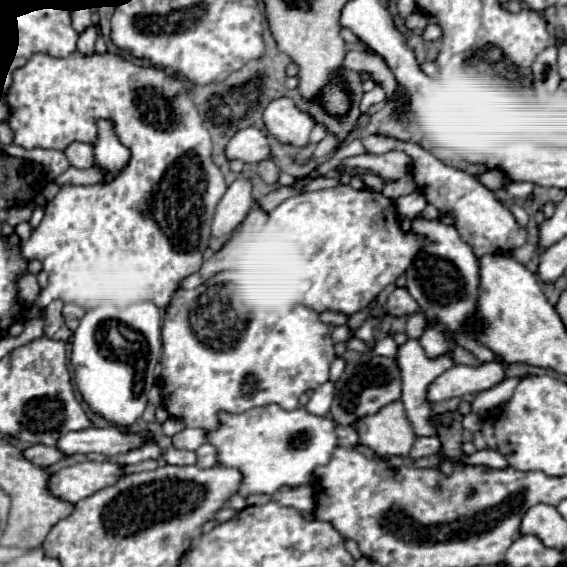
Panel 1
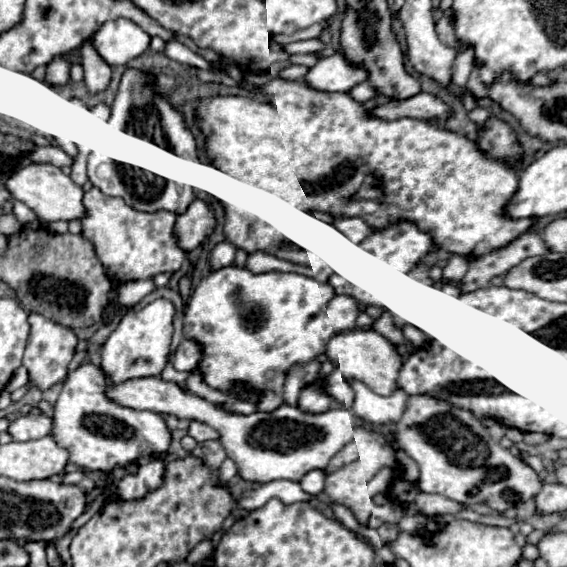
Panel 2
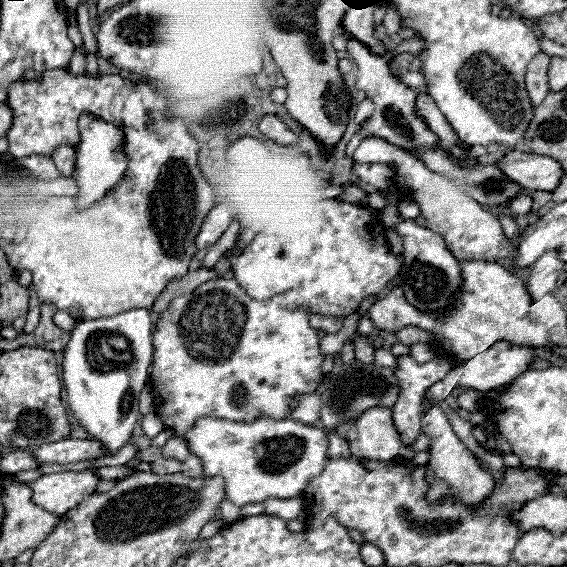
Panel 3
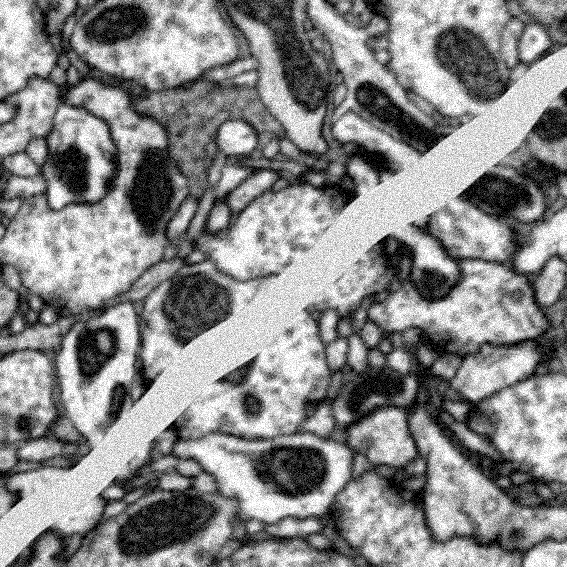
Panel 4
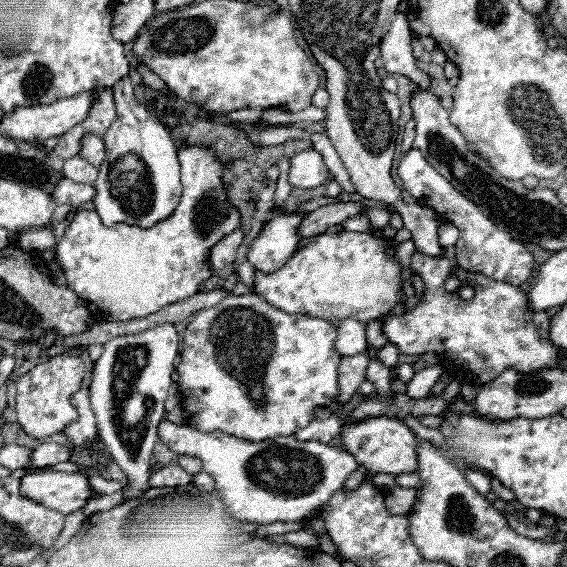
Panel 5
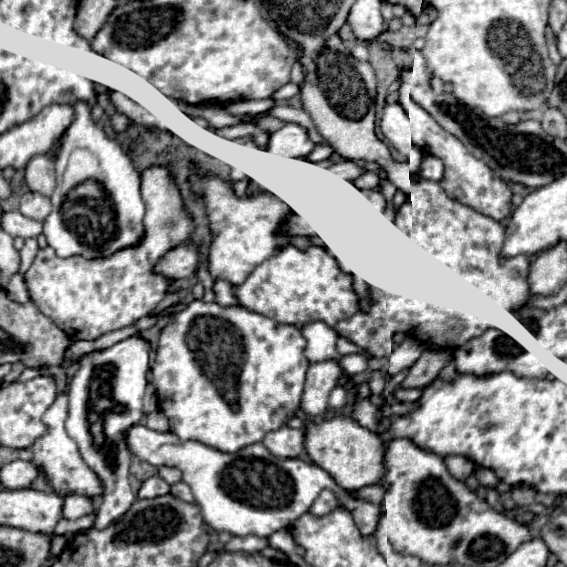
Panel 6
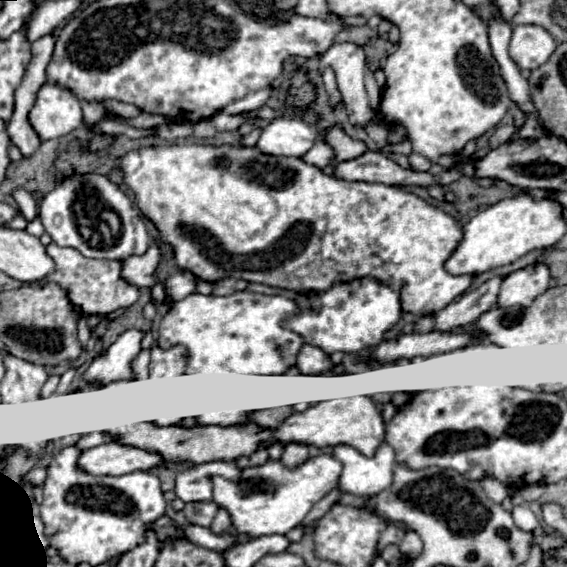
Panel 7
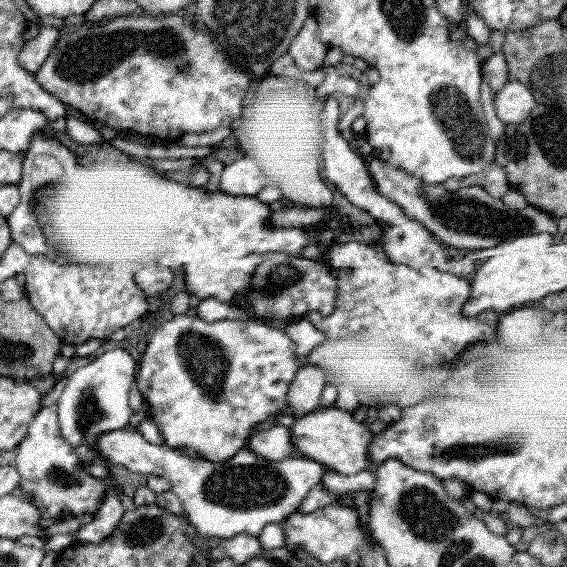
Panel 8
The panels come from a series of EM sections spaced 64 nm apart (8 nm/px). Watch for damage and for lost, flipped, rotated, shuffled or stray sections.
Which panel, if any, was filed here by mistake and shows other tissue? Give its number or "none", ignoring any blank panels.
none

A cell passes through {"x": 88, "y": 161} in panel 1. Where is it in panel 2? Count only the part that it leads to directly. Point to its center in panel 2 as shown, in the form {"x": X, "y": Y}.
{"x": 98, "y": 74}

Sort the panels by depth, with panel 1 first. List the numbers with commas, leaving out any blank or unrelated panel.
1, 3, 4, 5, 6, 8, 2, 7

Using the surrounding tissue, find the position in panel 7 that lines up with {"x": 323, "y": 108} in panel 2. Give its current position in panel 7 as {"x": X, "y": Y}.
{"x": 270, "y": 174}

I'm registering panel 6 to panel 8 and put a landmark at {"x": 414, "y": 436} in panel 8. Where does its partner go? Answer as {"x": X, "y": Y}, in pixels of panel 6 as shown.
{"x": 423, "y": 416}

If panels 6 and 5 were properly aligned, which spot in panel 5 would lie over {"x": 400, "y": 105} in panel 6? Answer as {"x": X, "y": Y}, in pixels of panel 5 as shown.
{"x": 421, "y": 144}

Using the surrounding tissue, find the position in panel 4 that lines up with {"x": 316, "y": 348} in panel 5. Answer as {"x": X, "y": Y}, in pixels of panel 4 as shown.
{"x": 297, "y": 342}

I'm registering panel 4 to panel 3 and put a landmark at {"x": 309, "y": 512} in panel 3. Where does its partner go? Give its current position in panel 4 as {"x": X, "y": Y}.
{"x": 338, "y": 529}

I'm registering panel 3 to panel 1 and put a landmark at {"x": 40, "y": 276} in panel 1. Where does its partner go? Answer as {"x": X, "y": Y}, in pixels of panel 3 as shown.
{"x": 31, "y": 284}

